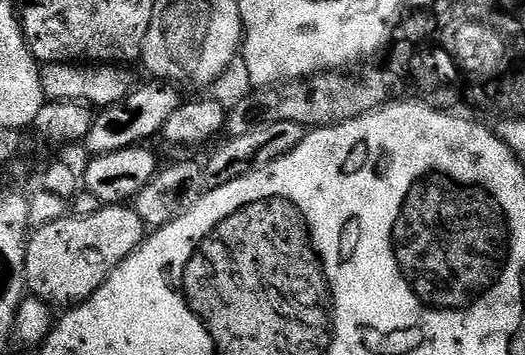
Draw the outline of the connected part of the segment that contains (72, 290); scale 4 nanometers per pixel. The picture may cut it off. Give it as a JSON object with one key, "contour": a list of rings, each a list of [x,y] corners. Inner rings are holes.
{"contour":[[[107,204],[87,217],[68,214],[63,220],[34,228],[26,241],[26,287],[48,305],[77,306],[141,246],[147,235],[146,221],[126,204]]]}

